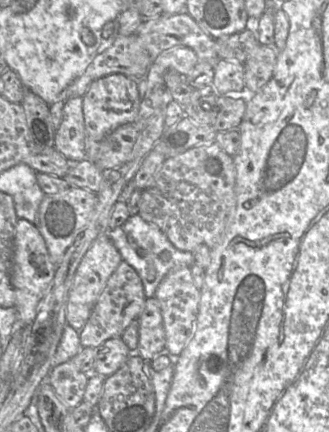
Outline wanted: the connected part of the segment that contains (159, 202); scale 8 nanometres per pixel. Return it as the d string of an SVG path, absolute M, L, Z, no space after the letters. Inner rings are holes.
M217 143L193 147L166 158L152 183L142 191L138 214L158 227L179 250L193 252L200 245L216 246L232 220L237 207L237 168L234 158Z

